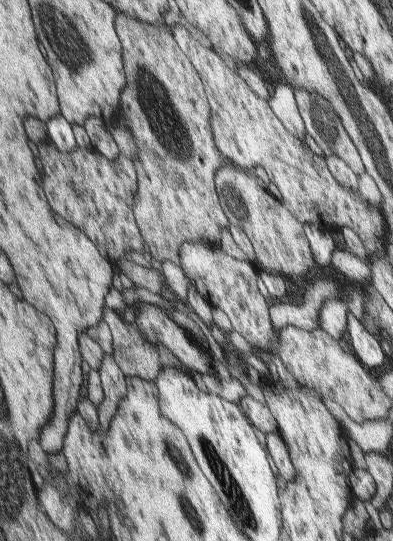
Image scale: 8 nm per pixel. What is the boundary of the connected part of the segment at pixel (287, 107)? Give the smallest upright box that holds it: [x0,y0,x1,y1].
[269,83,308,140]

